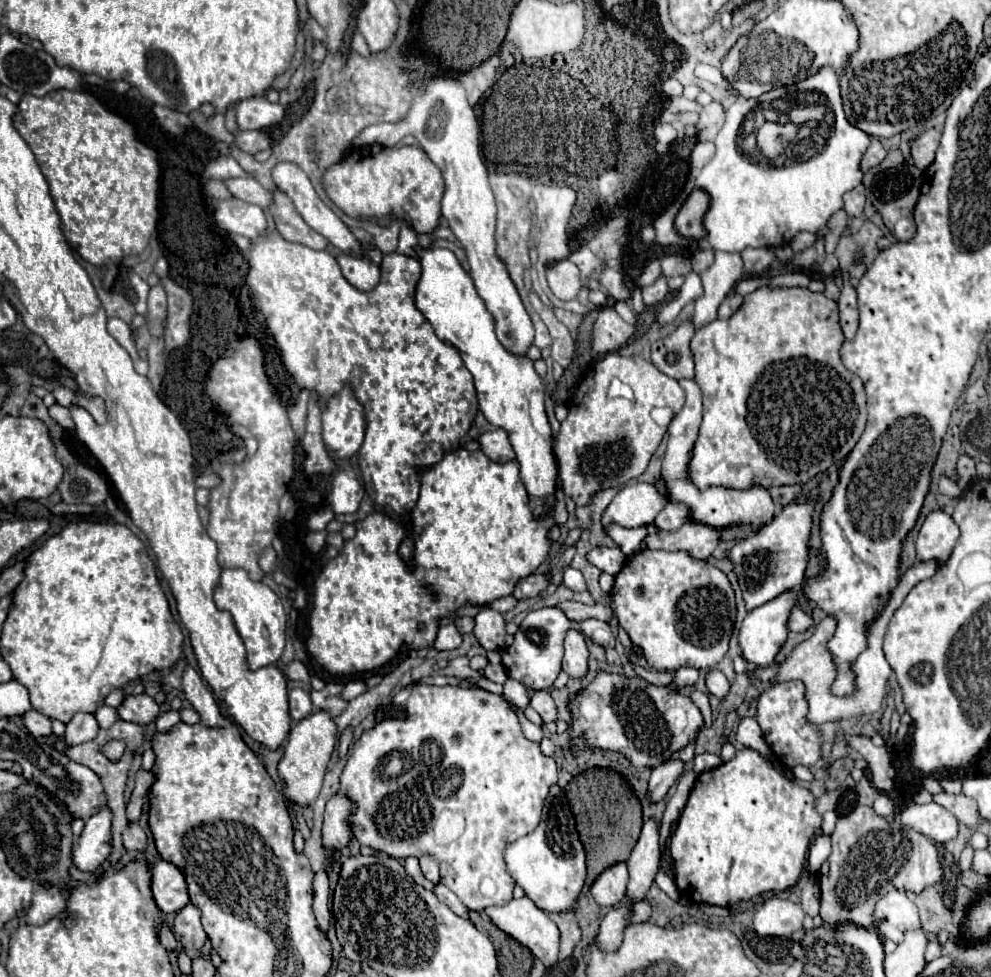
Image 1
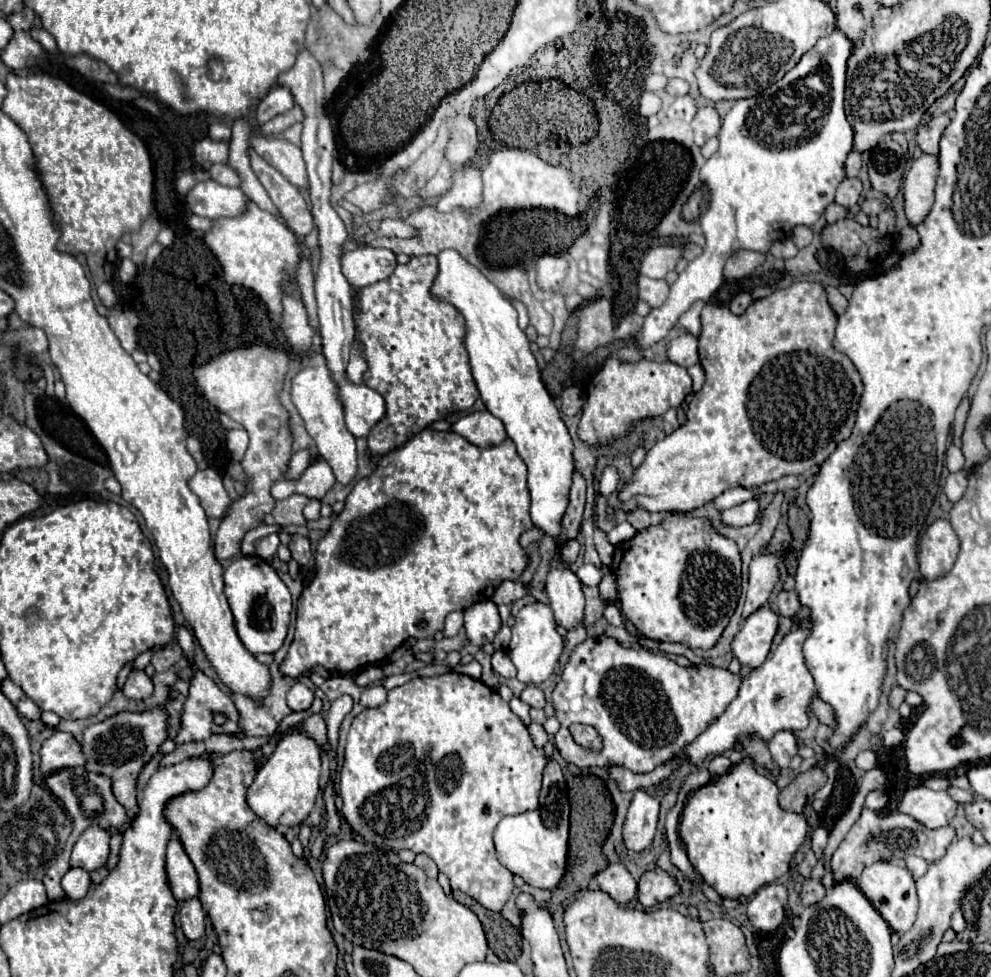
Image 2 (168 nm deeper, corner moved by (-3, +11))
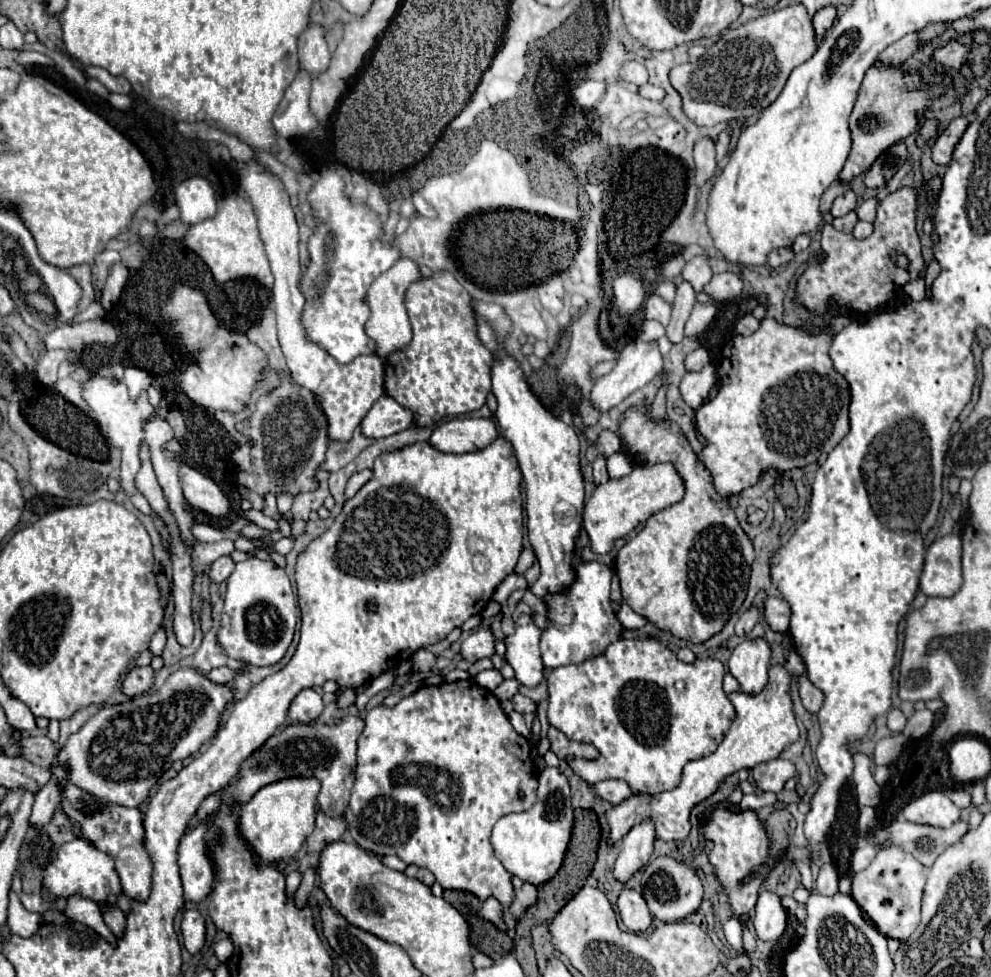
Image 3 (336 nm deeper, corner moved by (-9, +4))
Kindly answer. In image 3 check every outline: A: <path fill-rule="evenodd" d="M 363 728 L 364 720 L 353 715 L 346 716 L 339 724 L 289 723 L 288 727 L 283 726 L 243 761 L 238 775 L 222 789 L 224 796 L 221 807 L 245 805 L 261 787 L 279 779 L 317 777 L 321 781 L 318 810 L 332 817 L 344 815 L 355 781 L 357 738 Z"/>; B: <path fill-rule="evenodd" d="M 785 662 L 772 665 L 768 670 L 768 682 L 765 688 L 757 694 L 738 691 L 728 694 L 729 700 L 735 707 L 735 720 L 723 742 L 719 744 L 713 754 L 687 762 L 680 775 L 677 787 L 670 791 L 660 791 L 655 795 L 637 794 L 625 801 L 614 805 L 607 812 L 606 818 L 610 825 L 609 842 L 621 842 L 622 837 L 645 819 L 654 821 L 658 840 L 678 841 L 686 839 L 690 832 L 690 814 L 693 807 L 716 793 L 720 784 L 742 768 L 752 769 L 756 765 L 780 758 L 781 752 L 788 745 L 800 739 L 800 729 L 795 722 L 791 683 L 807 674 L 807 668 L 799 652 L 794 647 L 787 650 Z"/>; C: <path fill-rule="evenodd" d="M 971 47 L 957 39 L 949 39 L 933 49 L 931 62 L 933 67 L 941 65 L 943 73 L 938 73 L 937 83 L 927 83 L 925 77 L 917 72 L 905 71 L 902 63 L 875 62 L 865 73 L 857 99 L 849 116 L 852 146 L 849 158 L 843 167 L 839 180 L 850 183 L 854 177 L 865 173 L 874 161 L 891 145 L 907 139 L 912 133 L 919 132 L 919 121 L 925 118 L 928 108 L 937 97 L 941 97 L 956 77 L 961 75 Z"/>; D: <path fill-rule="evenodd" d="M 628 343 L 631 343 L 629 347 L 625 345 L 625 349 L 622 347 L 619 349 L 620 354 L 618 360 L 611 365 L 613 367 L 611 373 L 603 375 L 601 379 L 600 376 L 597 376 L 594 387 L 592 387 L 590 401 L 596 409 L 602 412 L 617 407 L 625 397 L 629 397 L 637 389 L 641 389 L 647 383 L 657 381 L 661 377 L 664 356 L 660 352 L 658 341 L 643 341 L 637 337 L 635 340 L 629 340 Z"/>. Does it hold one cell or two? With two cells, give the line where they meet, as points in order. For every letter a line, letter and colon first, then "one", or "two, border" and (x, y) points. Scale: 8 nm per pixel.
A: one
B: one
C: one
D: one

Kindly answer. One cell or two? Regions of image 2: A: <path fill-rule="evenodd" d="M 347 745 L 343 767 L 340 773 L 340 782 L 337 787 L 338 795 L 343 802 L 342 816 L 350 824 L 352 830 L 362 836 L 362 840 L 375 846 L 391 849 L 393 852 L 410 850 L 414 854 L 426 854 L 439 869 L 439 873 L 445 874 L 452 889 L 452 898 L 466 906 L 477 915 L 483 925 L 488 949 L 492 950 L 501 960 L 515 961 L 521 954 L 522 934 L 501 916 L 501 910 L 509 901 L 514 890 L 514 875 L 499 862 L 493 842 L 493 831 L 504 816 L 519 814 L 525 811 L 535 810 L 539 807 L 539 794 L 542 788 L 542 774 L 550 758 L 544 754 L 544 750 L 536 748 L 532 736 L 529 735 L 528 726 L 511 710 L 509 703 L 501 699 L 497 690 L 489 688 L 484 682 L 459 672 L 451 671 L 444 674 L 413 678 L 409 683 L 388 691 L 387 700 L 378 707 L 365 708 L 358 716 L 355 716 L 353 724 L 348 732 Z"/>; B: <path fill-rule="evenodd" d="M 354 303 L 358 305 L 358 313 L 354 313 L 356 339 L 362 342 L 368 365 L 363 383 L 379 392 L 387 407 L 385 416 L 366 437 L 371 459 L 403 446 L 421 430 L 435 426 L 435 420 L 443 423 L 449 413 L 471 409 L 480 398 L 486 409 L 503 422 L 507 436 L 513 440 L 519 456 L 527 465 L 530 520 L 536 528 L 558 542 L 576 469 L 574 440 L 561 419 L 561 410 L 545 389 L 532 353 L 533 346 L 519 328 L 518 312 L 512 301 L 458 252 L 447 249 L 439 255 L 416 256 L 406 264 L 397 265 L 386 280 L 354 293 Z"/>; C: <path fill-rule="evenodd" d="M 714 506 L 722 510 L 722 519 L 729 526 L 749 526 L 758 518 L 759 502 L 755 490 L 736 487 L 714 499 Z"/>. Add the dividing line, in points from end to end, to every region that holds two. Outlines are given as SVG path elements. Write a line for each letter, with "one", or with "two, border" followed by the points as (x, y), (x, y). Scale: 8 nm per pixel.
A: two, border (452, 889), (460, 889), (476, 899), (488, 910), (500, 913)
B: two, border (437, 255), (437, 273), (430, 291), (450, 303), (464, 318), (464, 346), (480, 397)
C: two, border (756, 498), (747, 499), (722, 511)

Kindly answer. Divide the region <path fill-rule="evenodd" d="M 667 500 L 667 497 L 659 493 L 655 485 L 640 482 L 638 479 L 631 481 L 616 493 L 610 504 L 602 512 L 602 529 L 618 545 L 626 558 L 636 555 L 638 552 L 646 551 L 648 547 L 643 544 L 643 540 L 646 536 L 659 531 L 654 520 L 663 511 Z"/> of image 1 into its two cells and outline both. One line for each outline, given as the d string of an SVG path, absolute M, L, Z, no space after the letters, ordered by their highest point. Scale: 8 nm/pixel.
M638 479L631 481L616 493L602 512L602 529L607 532L611 524L627 528L654 524L667 500L655 485L640 482Z
M611 524L610 528L607 528L607 535L611 537L612 541L618 545L620 551L626 558L631 555L636 555L638 552L648 550L648 547L643 544L644 538L655 534L659 531L655 524L641 525L638 527L620 527L618 525Z

